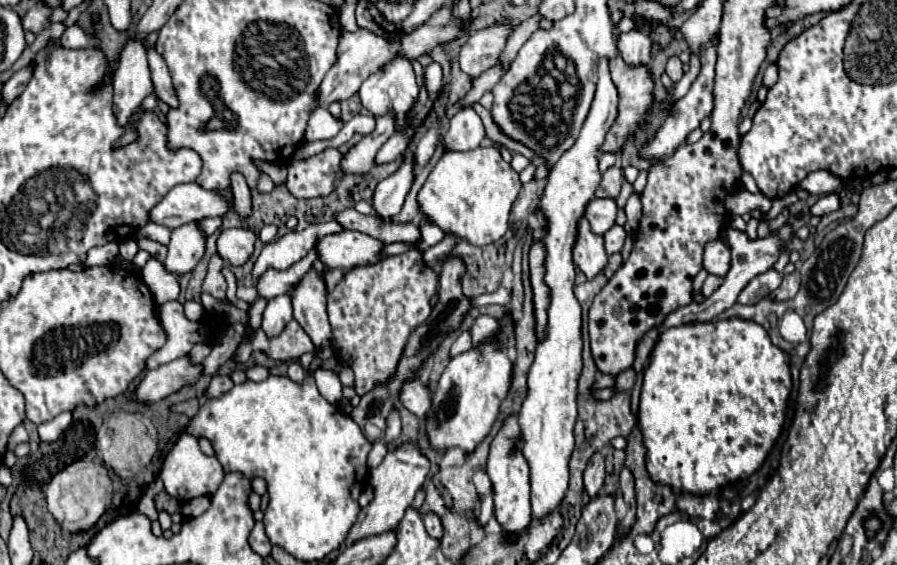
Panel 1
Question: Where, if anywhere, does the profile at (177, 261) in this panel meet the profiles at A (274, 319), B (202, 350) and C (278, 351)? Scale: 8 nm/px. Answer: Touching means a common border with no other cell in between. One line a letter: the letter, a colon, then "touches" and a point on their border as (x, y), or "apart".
A: apart
B: apart
C: apart

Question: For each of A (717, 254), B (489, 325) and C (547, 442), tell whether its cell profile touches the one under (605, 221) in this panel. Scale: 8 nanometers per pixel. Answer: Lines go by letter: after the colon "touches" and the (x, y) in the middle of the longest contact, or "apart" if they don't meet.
A: apart
B: apart
C: touches (586, 204)

